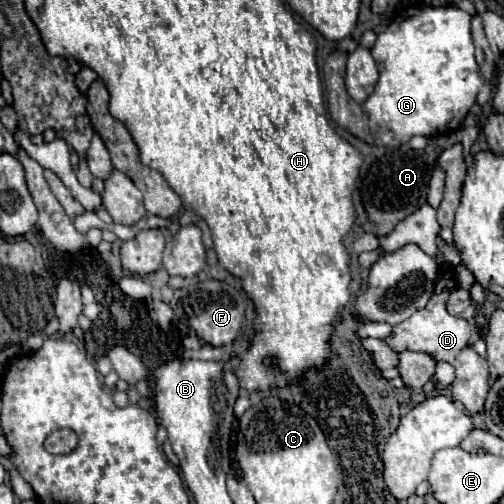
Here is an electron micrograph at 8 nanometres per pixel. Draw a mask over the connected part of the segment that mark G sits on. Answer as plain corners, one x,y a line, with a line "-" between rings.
412,5
408,11
400,15
400,19
392,21
386,31
382,31
372,47
372,57
380,71
374,93
364,101
364,111
368,113
368,121
372,133
376,137
376,145
398,147
414,135
434,137
444,131
458,129
476,101
478,89
482,85
480,69
474,59
474,43
472,43
472,15
458,7
428,7
428,5

